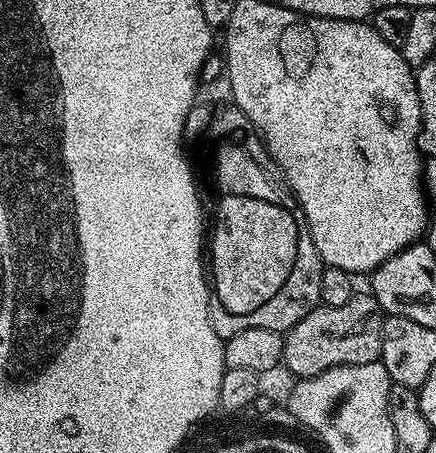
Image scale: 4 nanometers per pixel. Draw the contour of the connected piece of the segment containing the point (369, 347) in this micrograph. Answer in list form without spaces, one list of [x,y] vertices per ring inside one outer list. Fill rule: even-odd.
[[[358,292],[343,307],[327,307],[320,304],[312,309],[295,327],[284,334],[285,355],[283,358],[284,368],[289,368],[294,373],[294,378],[314,377],[323,371],[327,371],[336,365],[366,365],[378,360],[381,355],[381,322],[383,310],[381,305],[368,292]]]

